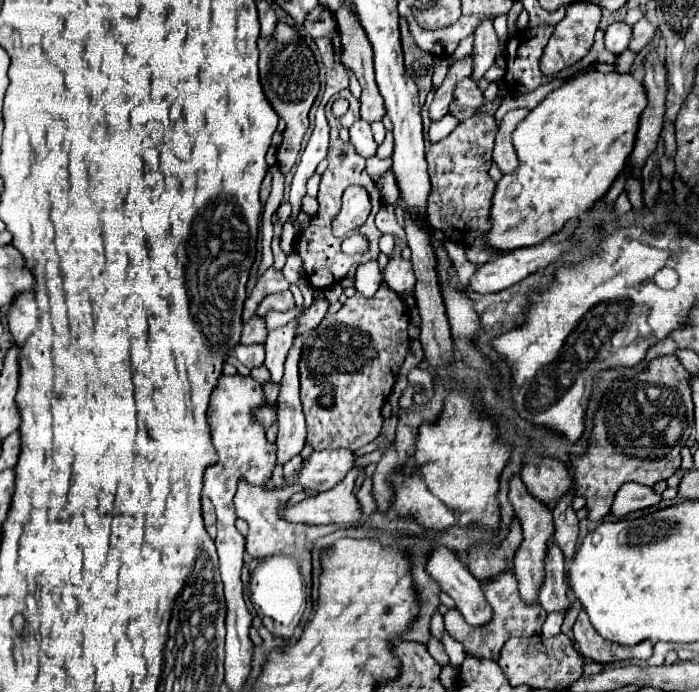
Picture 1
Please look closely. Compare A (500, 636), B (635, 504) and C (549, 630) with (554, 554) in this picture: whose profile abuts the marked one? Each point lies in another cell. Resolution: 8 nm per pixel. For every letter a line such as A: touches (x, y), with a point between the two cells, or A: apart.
A: touches (543, 608)
B: apart
C: touches (556, 612)

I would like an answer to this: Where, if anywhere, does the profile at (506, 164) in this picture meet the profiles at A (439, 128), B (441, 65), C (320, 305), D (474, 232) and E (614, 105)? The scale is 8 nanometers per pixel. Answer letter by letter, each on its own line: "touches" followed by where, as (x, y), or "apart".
A: apart
B: apart
C: apart
D: touches (494, 143)
E: touches (513, 146)

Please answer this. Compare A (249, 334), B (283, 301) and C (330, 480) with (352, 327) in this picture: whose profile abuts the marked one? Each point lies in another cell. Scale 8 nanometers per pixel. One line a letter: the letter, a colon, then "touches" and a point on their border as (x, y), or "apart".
A: apart
B: apart
C: touches (334, 448)

